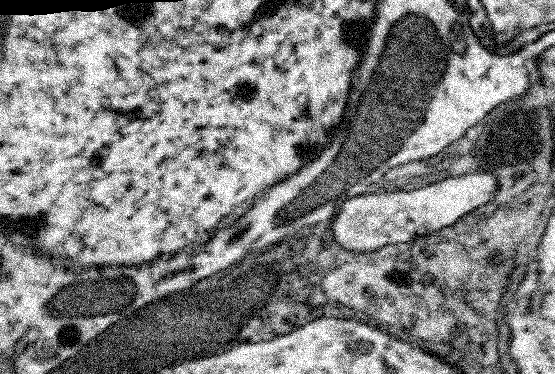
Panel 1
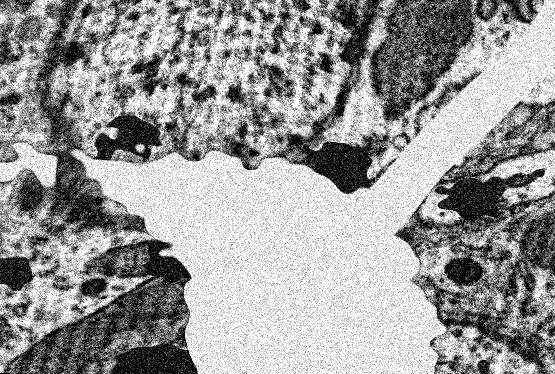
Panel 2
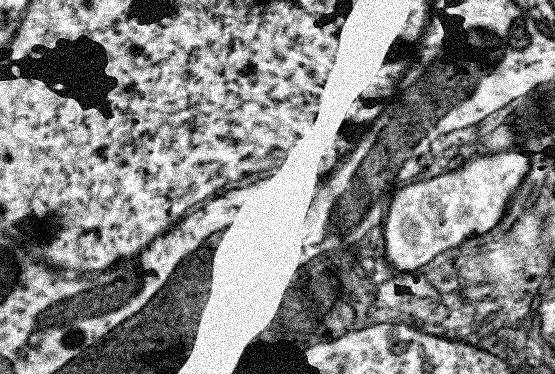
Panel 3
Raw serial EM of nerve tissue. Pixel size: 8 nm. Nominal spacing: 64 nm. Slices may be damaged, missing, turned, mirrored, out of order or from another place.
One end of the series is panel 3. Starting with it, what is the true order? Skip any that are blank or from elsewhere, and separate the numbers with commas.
3, 1, 2

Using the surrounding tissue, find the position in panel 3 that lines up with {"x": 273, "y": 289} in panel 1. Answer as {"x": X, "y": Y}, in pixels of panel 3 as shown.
{"x": 340, "y": 291}

